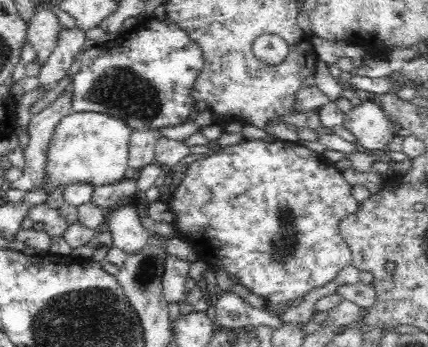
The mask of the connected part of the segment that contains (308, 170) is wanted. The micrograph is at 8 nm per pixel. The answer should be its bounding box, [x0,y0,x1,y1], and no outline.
[168,139,361,306]

